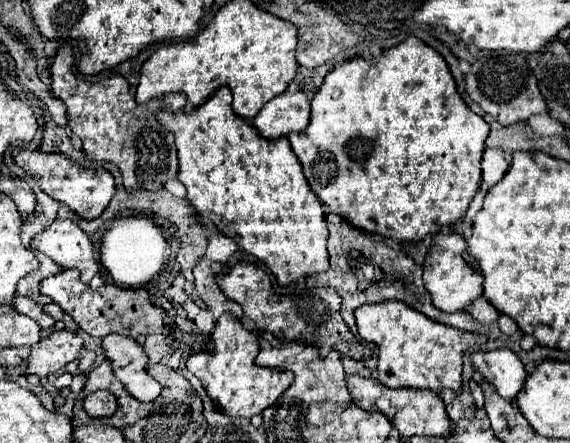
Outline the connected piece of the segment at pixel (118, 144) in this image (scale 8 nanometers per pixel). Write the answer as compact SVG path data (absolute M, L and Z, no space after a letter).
M64 43L50 65L52 93L64 101L70 127L82 139L86 157L96 161L112 161L118 165L126 189L138 189L138 185L146 189L160 189L164 181L176 177L178 155L174 135L156 119L156 109L150 107L150 103L162 103L162 99L152 99L140 105L132 97L124 75L112 73L98 83L90 83L78 77L72 67L72 45Z

